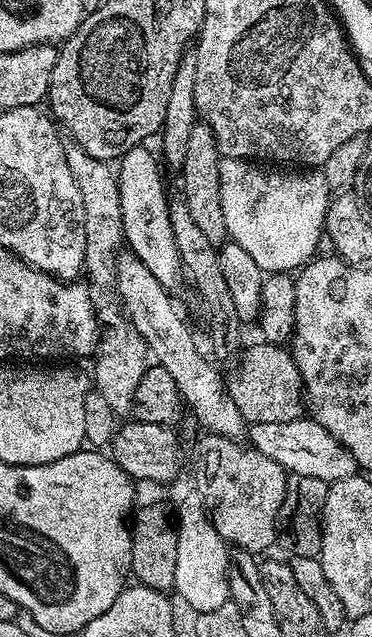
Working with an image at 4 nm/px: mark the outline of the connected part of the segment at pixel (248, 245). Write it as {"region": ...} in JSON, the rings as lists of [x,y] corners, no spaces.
{"region":[[[222,157],[218,177],[228,237],[248,251],[265,274],[296,271],[316,255],[331,201],[328,183],[320,169],[263,167],[251,160]]]}

